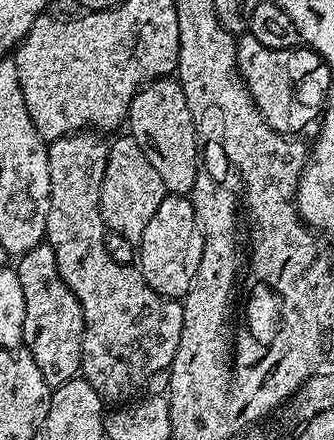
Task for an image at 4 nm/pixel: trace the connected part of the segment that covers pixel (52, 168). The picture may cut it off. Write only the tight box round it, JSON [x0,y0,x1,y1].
[45,129,183,401]

